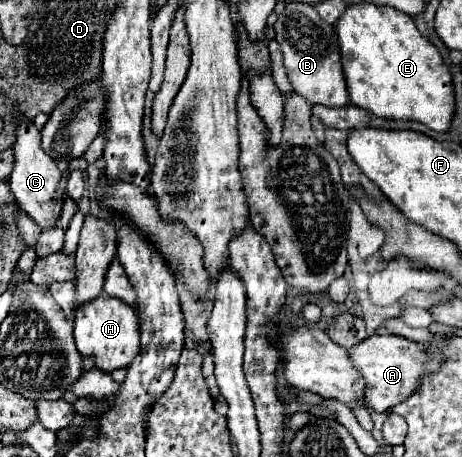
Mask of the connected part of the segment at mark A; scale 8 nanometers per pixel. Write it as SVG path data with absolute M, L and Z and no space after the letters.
M371 335L361 345L357 345L357 349L351 349L349 355L351 361L355 361L357 371L363 377L367 377L369 385L369 397L365 397L367 407L379 413L389 413L395 405L409 399L421 385L421 379L425 375L437 373L445 363L443 355L435 355L425 345L409 341L399 335Z

